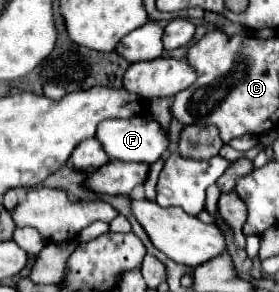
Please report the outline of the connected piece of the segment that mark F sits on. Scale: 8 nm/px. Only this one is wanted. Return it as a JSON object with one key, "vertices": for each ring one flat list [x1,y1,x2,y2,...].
{"vertices":[[133,117,133,119,113,119,103,121,97,129,97,139,103,143,107,155,115,161,137,161,137,163,155,163,169,147,169,133,153,119]]}

